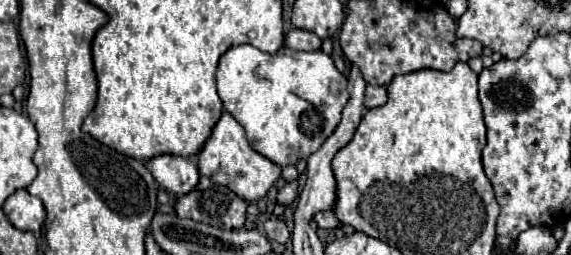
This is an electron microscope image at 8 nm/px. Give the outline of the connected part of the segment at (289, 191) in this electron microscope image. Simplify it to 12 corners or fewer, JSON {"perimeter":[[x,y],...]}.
{"perimeter":[[297,181],[279,189],[277,201],[291,205],[297,197]]}

